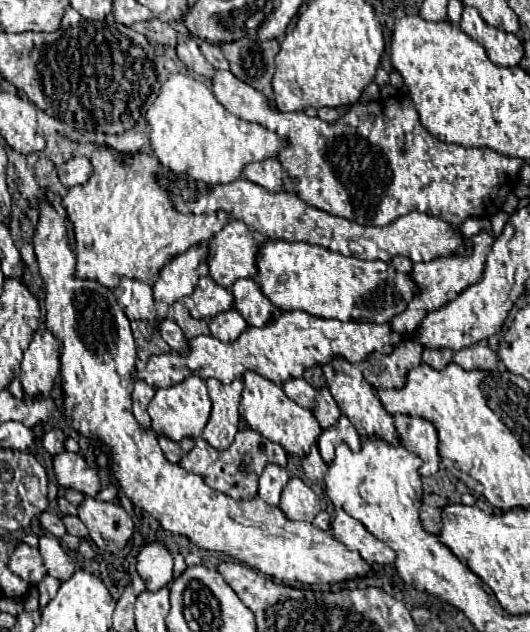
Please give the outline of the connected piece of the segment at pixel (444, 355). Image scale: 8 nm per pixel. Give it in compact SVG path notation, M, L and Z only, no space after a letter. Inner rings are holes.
M426 347L424 353L422 353L422 361L426 365L430 365L432 369L446 367L452 361L452 357L454 357L454 351L452 349L428 349Z

